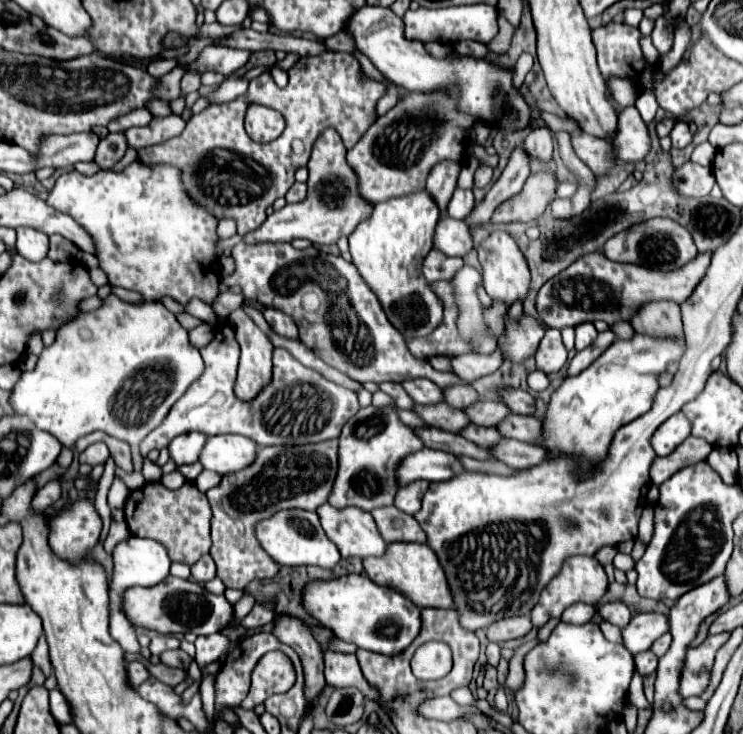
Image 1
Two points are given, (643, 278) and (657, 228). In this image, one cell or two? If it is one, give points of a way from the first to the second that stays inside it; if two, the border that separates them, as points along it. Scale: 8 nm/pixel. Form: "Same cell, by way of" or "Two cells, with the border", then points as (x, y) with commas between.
Two cells, with the border (600, 251), (611, 261), (641, 265), (641, 267), (657, 271), (674, 271), (679, 269), (679, 267), (683, 267), (683, 265), (695, 259), (698, 254)

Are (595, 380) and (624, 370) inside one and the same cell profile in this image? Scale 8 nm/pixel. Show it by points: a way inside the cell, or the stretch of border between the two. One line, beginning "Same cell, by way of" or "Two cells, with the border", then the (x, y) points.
Same cell, by way of (607, 386)

